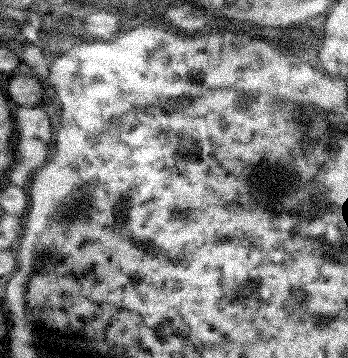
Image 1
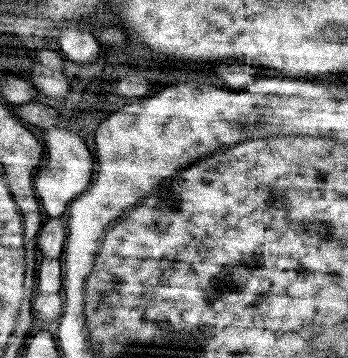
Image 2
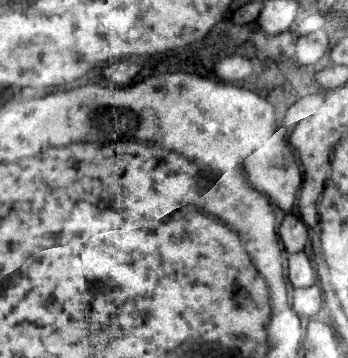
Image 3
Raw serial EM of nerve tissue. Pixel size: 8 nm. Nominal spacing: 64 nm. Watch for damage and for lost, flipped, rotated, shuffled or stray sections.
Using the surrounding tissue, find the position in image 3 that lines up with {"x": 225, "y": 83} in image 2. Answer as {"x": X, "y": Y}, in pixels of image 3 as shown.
{"x": 136, "y": 78}

